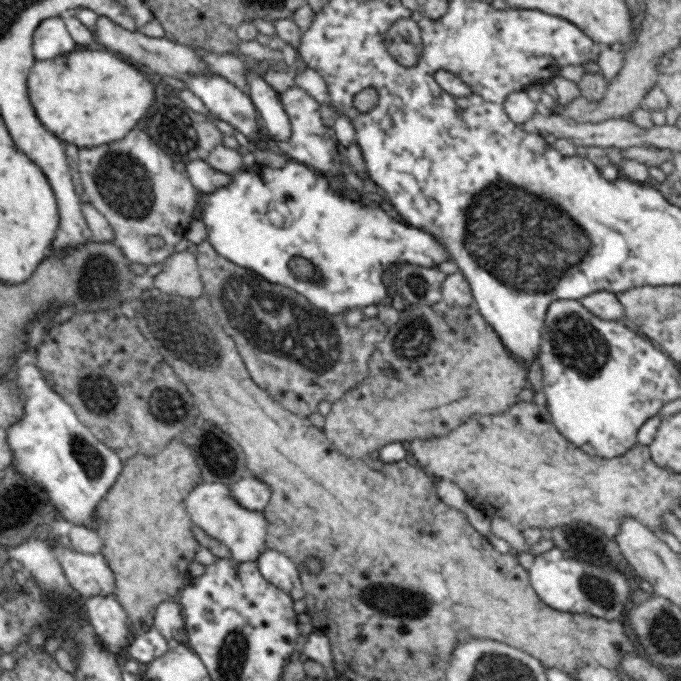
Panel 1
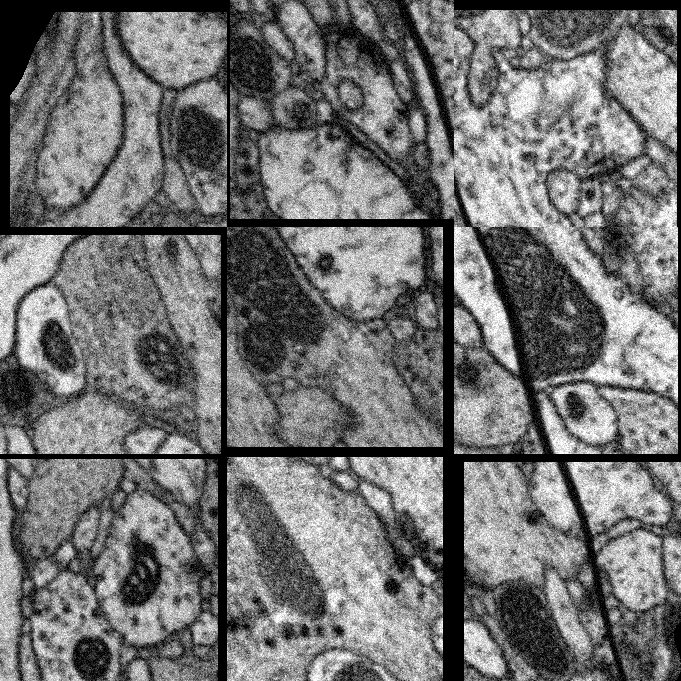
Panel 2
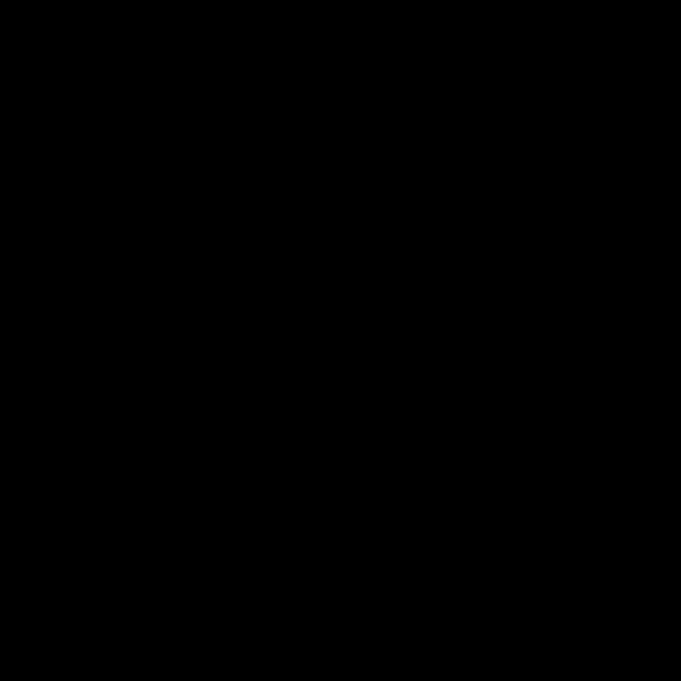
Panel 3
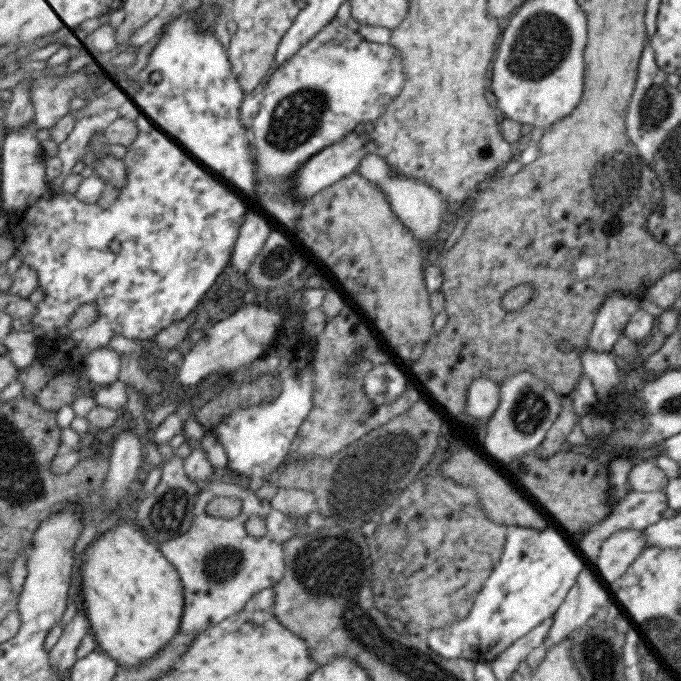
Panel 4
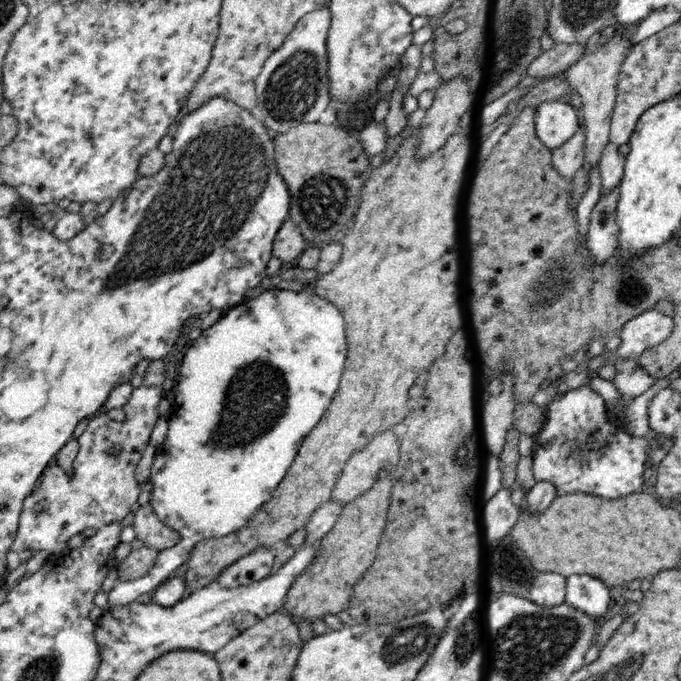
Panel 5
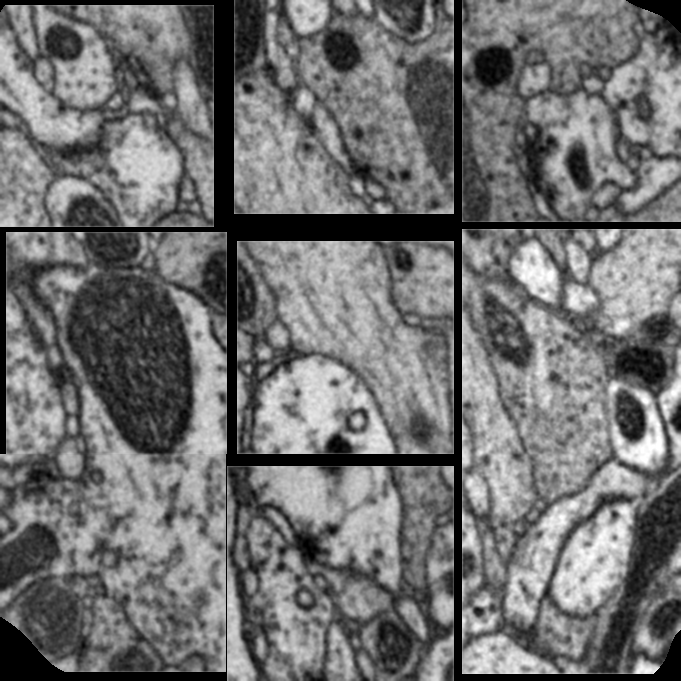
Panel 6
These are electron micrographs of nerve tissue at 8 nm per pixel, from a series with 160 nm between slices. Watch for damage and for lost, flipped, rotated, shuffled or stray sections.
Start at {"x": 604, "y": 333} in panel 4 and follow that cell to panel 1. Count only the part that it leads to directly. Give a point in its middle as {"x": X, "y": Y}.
{"x": 274, "y": 568}

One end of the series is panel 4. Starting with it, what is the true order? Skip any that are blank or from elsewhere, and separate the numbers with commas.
4, 1, 2, 6, 5

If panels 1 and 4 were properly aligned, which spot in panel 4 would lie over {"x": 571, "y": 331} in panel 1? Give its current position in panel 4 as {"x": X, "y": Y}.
{"x": 288, "y": 124}

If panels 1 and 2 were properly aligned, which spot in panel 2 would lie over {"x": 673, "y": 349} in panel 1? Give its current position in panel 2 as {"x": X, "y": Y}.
{"x": 651, "y": 470}

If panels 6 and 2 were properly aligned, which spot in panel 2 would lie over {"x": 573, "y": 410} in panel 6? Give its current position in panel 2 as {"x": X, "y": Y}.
{"x": 105, "y": 322}

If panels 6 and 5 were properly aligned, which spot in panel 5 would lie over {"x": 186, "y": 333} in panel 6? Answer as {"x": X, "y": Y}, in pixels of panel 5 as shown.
{"x": 257, "y": 208}

